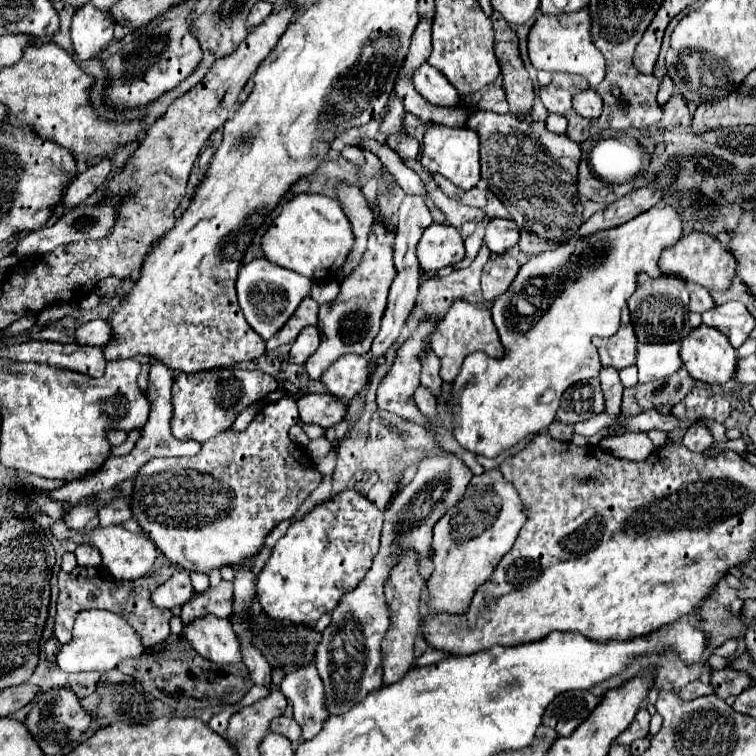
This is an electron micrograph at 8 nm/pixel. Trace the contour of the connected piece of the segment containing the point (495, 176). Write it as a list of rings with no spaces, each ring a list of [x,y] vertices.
[[[478,112],[468,118],[466,126],[480,136],[482,180],[518,224],[520,250],[540,254],[572,238],[582,224],[582,204],[576,190],[580,144],[564,134],[548,132],[542,122],[528,124],[512,114]]]

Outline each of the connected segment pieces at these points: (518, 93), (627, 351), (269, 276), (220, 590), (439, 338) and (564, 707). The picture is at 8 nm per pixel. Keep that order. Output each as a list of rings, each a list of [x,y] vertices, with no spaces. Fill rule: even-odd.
[[[496,12],[492,14],[492,24],[494,24],[494,42],[496,42],[494,48],[500,60],[510,112],[520,114],[522,110],[532,110],[534,86],[518,52],[518,36],[508,26],[508,22],[504,22],[504,18]]]
[[[624,310],[624,322],[616,336],[610,338],[594,338],[594,346],[598,348],[602,366],[612,366],[616,370],[624,370],[634,366],[636,362],[636,336],[632,324],[628,320],[628,312]]]
[[[254,258],[252,262],[244,264],[242,270],[238,272],[236,280],[236,292],[238,292],[238,302],[240,308],[246,316],[246,322],[264,338],[270,340],[280,326],[288,322],[288,318],[296,312],[304,296],[310,292],[312,282],[292,270],[274,266],[266,258]]]
[[[220,582],[220,586],[210,588],[202,592],[200,596],[194,596],[182,606],[180,618],[182,624],[188,626],[194,620],[214,614],[218,618],[228,618],[232,612],[232,582]]]
[[[454,300],[446,316],[440,320],[438,330],[430,336],[430,348],[432,352],[442,360],[440,378],[444,382],[454,382],[454,378],[460,372],[460,366],[464,358],[472,352],[486,352],[492,358],[504,356],[504,346],[500,342],[500,336],[496,332],[496,326],[490,318],[490,308],[486,304],[470,304],[466,300]]]
[[[564,692],[556,696],[554,702],[546,708],[542,724],[556,730],[558,736],[570,736],[592,714],[598,704],[600,698],[596,698],[592,692]]]

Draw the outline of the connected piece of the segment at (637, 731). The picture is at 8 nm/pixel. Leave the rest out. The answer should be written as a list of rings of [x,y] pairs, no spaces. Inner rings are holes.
[[[642,706],[642,708],[638,710],[636,718],[632,720],[632,724],[628,726],[628,730],[624,730],[624,732],[616,738],[616,742],[618,742],[618,744],[632,744],[632,742],[638,740],[638,738],[646,738],[646,736],[648,736],[648,728],[650,728],[650,714],[648,714],[648,710]]]

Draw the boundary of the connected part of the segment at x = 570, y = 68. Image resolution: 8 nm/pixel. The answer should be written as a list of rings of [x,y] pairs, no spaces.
[[[586,8],[572,14],[562,14],[562,16],[540,14],[528,34],[528,54],[530,54],[532,66],[536,70],[584,76],[590,82],[590,86],[596,88],[606,74],[606,66],[604,66],[604,56],[600,54],[600,50],[592,46],[590,28],[592,28],[592,22]]]

